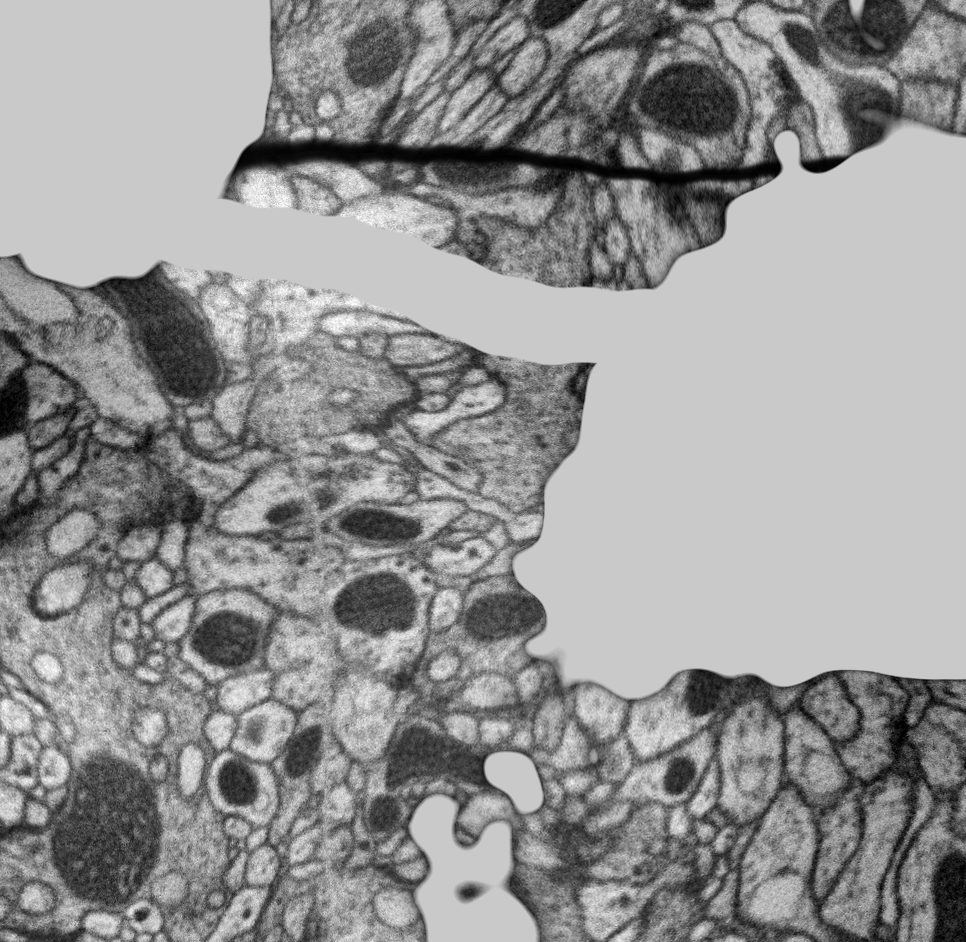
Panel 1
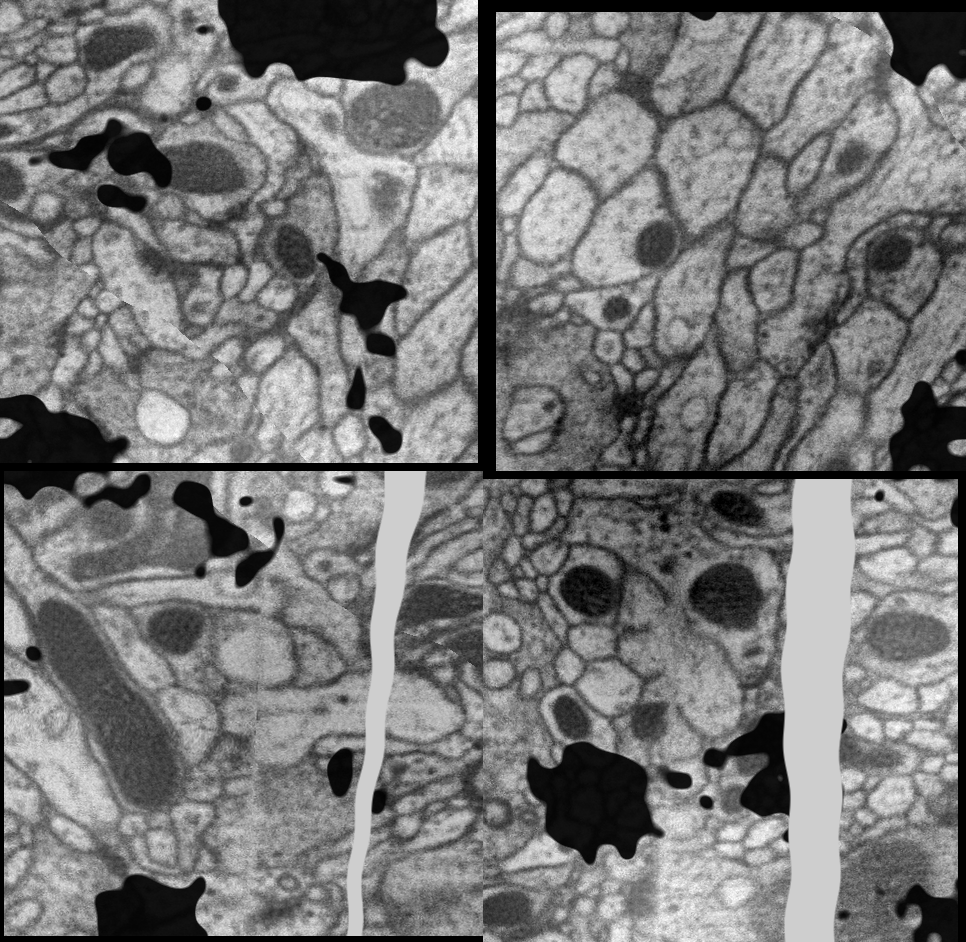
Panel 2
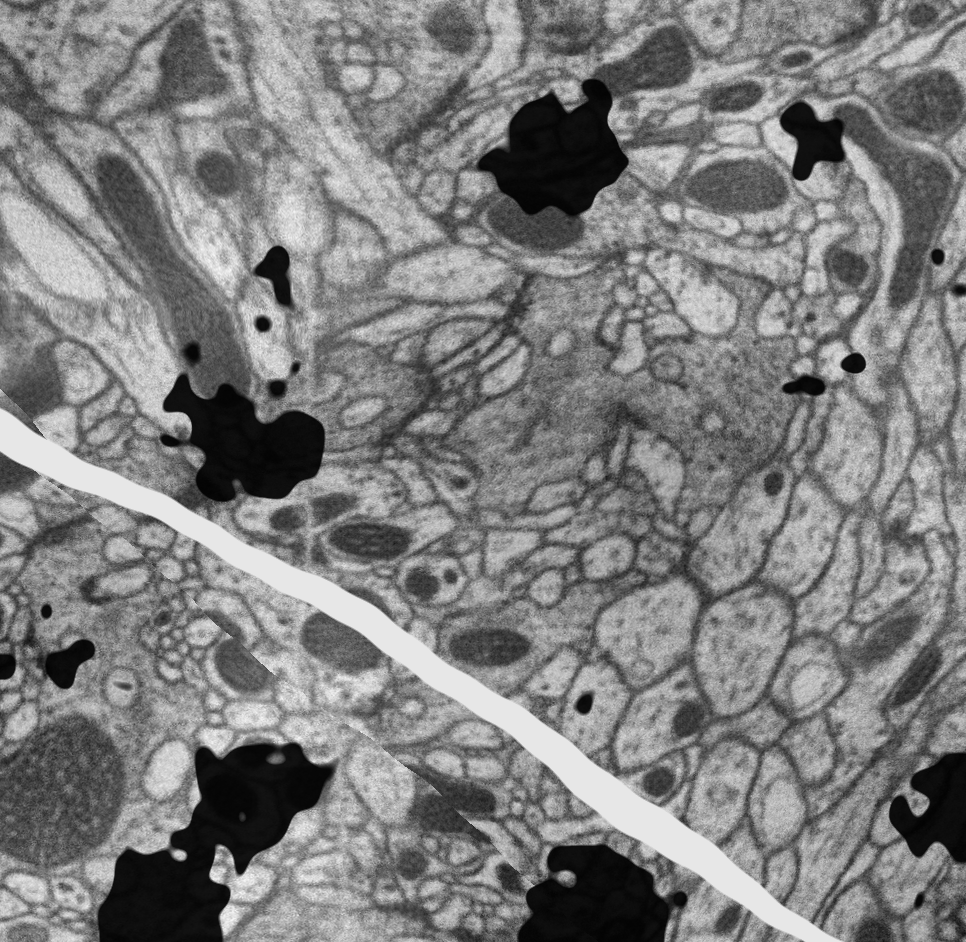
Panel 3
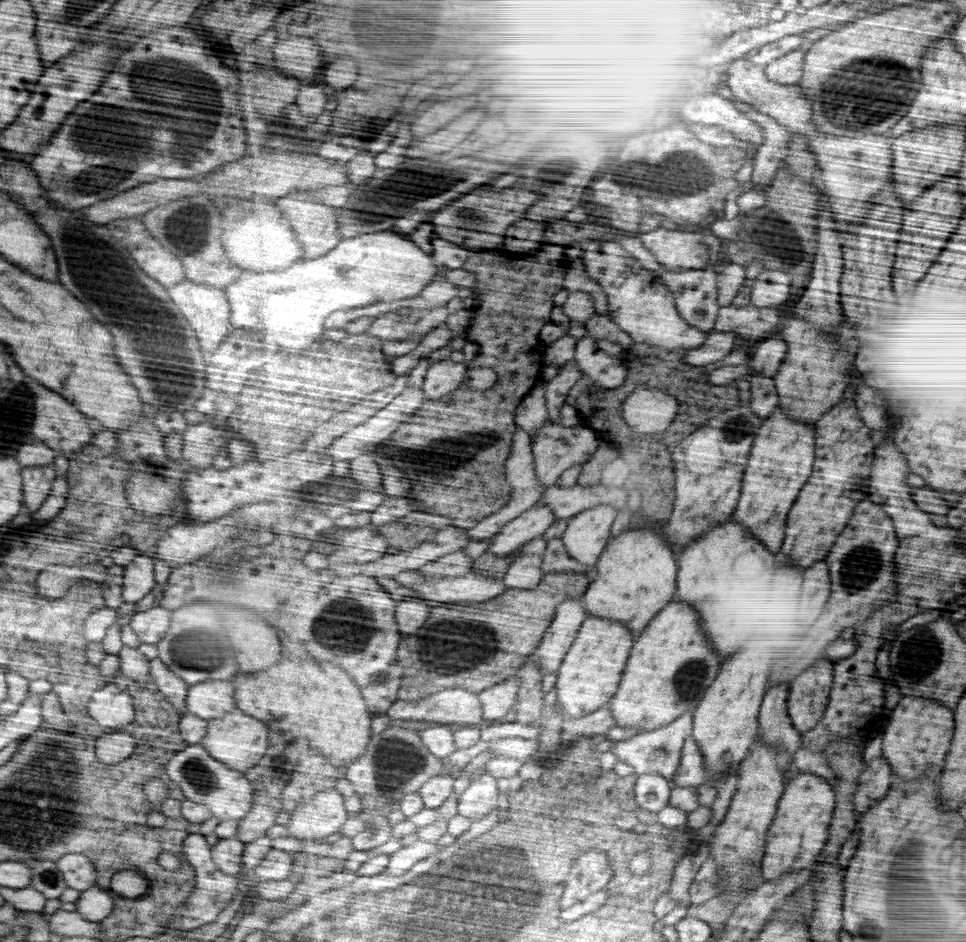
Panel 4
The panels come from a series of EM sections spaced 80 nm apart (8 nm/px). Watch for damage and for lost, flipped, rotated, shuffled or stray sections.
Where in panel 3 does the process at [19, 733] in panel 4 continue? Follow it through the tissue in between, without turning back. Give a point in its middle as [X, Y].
[23, 720]

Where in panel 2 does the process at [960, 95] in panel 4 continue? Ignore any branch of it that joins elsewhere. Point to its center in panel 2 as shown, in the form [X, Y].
[473, 139]

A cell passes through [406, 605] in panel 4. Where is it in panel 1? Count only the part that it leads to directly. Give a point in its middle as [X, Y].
[447, 609]

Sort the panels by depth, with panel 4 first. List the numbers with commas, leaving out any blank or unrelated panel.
4, 2, 1, 3

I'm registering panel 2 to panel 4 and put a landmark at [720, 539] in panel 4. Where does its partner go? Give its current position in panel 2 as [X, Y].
[713, 105]

